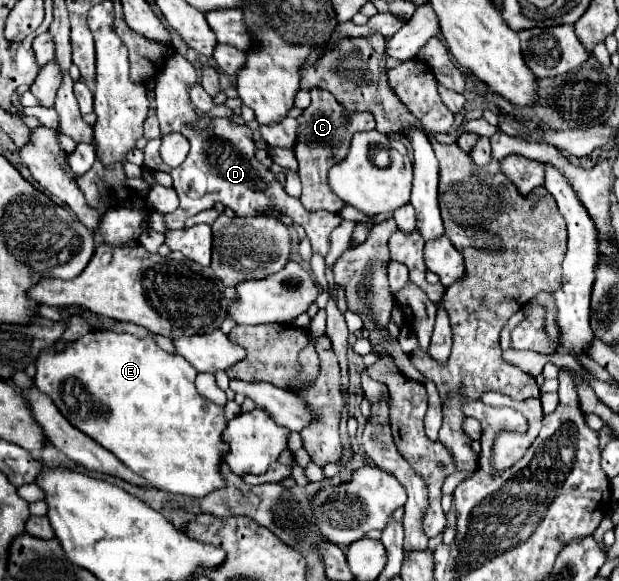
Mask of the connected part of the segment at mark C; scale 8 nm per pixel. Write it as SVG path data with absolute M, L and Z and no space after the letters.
M310 89L312 103L302 111L302 115L296 119L298 121L298 139L294 145L294 155L298 161L300 169L300 179L302 179L302 195L300 201L306 209L318 211L326 209L332 213L338 213L344 205L342 199L338 199L326 181L326 173L330 165L334 165L334 157L342 159L348 153L350 139L356 131L368 131L374 129L374 115L370 113L348 113L336 99L330 95L326 89Z

